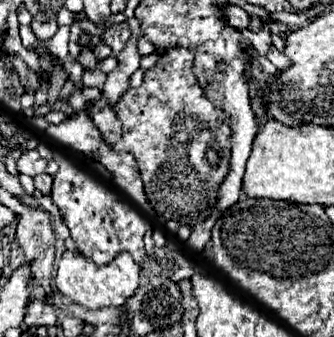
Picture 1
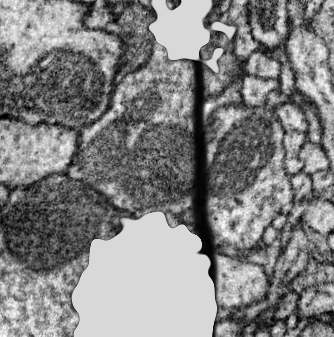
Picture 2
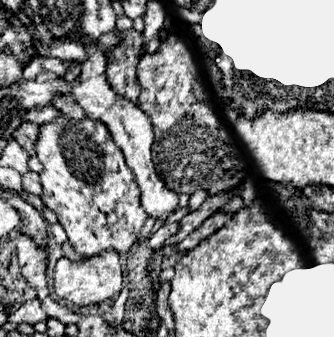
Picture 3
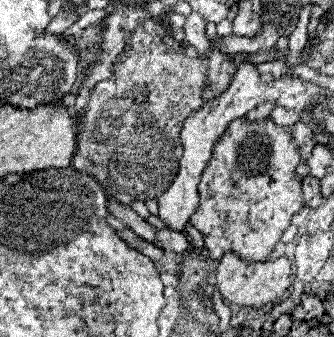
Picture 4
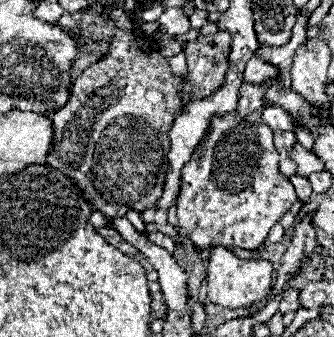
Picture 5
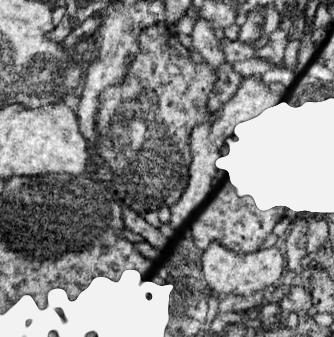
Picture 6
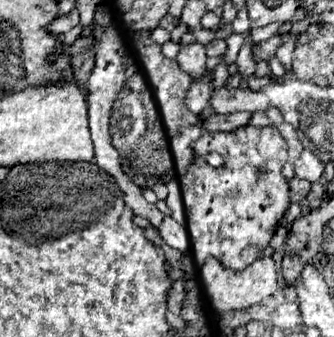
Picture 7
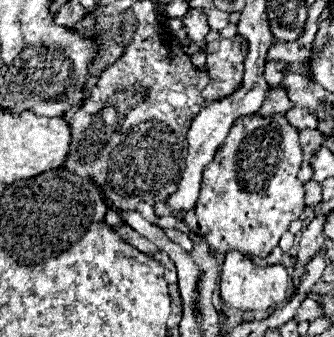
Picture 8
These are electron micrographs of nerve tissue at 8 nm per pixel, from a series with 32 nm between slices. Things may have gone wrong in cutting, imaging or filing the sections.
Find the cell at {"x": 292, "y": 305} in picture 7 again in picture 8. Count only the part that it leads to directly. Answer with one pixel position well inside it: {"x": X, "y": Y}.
{"x": 309, "y": 311}

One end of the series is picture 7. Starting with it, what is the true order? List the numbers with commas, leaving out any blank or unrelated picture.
7, 1, 6, 4, 3, 8, 5, 2

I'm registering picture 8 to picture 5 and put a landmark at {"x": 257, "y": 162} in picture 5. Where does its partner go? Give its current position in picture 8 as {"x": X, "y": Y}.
{"x": 279, "y": 165}

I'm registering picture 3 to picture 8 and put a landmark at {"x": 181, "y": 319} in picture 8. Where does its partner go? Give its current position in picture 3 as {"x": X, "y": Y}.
{"x": 157, "y": 313}

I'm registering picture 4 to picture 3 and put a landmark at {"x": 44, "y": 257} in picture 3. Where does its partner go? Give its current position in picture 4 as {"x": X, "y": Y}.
{"x": 300, "y": 257}

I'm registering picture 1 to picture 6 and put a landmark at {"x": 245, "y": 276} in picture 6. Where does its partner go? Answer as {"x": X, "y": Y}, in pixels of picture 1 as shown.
{"x": 95, "y": 288}

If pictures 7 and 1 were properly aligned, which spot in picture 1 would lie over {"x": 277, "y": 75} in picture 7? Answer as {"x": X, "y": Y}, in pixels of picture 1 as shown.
{"x": 34, "y": 111}

